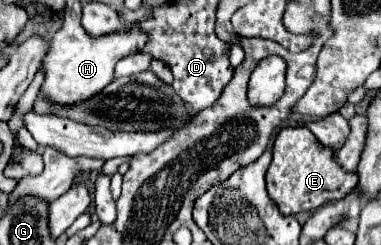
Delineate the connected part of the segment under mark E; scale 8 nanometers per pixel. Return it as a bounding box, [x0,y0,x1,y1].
[266,126,358,214]

